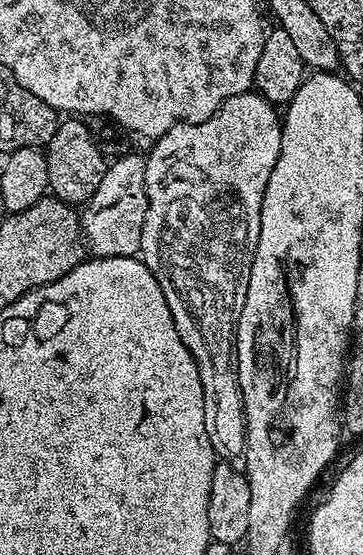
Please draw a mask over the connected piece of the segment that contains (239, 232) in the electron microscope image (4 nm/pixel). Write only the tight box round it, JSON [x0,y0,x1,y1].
[139,91,283,459]

